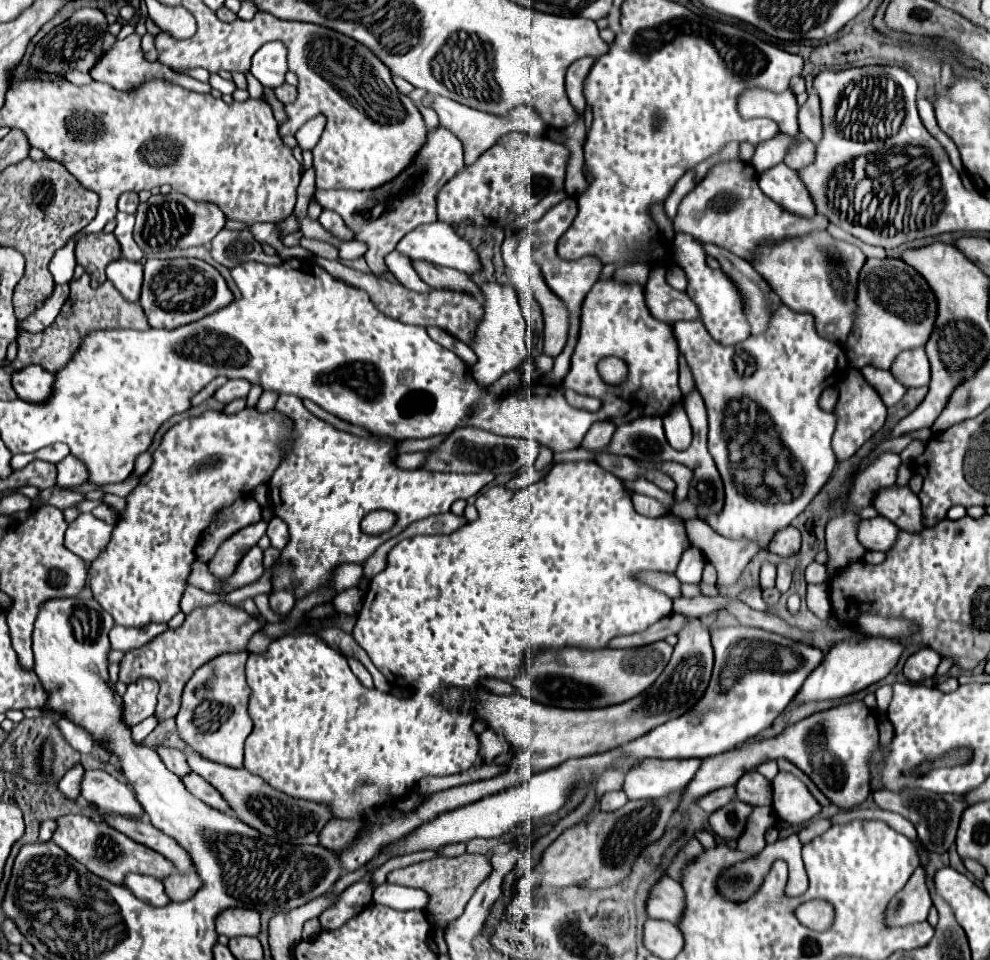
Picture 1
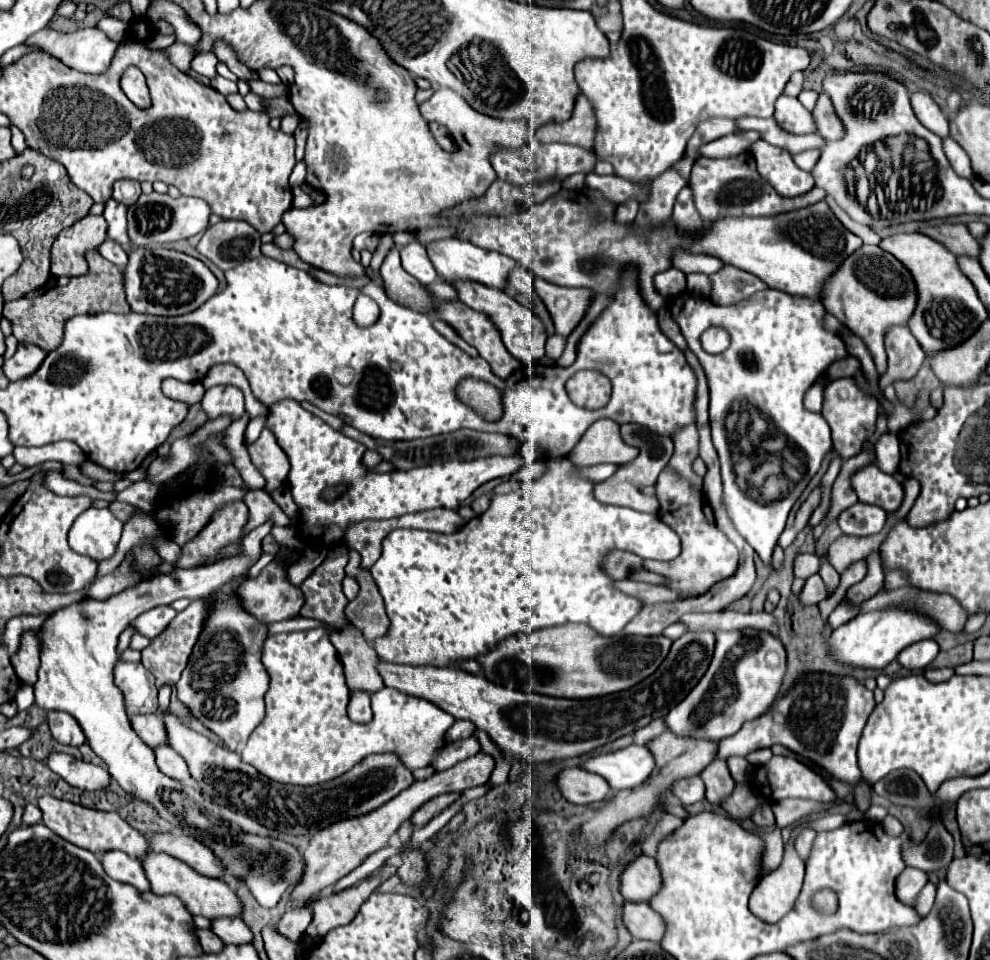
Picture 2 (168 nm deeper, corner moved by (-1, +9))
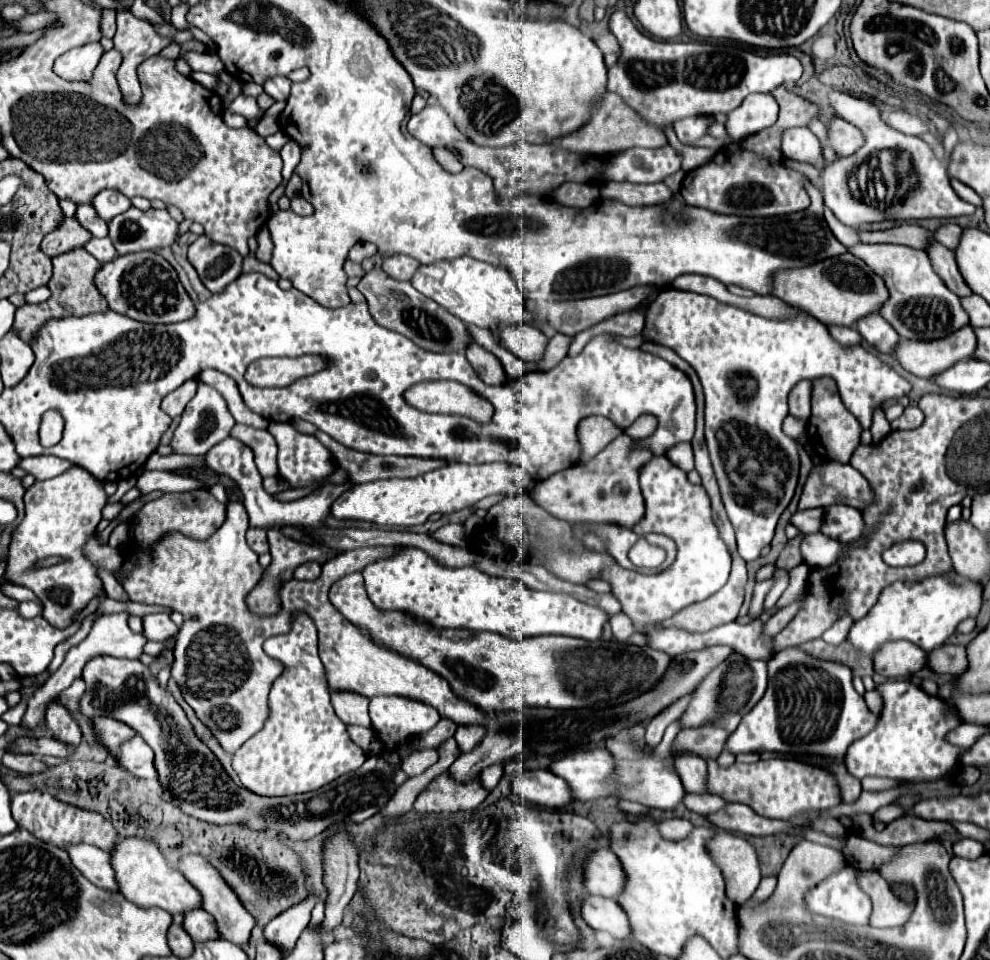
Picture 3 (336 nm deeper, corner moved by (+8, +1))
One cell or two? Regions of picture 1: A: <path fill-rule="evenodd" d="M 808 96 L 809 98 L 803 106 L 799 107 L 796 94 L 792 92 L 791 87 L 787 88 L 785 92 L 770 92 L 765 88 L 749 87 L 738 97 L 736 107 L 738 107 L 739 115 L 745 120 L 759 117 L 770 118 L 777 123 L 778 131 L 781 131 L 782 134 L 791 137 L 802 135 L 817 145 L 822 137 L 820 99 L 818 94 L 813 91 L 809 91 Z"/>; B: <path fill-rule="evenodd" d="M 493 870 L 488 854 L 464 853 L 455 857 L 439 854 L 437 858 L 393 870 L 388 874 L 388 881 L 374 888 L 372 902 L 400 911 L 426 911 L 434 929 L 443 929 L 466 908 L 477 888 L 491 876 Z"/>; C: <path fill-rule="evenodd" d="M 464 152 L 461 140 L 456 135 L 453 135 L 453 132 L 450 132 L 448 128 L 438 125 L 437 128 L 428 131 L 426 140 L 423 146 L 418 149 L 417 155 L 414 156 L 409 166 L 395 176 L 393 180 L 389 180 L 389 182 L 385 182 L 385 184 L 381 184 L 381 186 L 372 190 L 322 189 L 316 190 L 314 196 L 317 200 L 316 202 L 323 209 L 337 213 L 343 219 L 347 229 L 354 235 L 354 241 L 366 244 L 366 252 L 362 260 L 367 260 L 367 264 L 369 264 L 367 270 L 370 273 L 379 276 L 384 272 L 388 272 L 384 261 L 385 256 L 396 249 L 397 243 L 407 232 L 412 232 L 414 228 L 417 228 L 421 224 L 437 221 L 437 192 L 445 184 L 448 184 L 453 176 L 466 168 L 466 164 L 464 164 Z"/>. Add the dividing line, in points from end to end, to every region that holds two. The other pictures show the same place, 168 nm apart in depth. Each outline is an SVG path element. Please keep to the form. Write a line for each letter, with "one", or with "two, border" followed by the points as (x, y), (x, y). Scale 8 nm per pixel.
A: two, border (800, 107), (797, 110), (797, 126), (800, 134)
B: two, border (387, 883), (420, 887), (426, 891), (429, 897), (426, 910)
C: one

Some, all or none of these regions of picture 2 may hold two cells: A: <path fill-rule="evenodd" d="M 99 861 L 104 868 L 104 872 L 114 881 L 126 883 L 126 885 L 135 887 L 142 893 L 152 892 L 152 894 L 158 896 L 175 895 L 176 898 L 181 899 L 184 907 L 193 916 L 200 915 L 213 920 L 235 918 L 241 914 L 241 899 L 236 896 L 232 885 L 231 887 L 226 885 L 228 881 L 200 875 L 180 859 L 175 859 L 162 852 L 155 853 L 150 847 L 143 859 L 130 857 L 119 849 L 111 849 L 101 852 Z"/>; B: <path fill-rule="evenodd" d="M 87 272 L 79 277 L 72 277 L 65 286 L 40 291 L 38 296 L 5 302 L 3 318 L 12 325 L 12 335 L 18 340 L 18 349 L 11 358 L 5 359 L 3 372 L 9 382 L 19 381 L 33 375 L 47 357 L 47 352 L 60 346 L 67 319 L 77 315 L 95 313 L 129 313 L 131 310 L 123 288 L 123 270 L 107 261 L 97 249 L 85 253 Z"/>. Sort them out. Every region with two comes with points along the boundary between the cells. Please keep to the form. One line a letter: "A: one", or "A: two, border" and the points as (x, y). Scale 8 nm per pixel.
A: two, border (141, 859), (141, 867), (148, 879), (150, 891)
B: two, border (19, 342), (32, 342), (47, 351)

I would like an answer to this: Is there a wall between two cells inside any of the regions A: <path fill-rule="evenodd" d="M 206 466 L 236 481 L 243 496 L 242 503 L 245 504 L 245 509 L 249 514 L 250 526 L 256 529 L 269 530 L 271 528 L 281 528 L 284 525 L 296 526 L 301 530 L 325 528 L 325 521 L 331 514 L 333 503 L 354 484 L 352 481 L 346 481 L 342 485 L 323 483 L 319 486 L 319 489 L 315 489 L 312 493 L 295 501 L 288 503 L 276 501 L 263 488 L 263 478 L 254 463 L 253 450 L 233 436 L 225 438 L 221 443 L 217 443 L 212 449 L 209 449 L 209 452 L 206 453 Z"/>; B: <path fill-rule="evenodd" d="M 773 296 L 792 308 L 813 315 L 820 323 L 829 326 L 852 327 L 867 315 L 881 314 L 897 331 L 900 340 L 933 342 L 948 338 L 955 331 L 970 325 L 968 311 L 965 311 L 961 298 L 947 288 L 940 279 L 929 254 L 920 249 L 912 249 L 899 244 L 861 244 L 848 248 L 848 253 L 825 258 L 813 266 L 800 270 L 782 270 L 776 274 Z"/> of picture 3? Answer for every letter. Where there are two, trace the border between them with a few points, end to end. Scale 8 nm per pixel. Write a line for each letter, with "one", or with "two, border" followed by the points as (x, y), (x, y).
A: one
B: two, border (848, 252), (862, 258), (884, 280), (889, 295), (885, 304), (878, 311), (879, 313)

